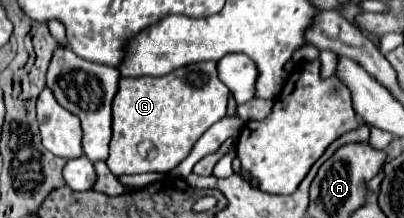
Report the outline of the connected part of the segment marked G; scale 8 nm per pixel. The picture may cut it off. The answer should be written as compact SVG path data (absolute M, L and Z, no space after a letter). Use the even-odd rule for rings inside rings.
M199 61L165 77L123 77L113 99L113 139L107 167L115 175L173 171L199 137L227 115L229 89L217 77L215 61Z

